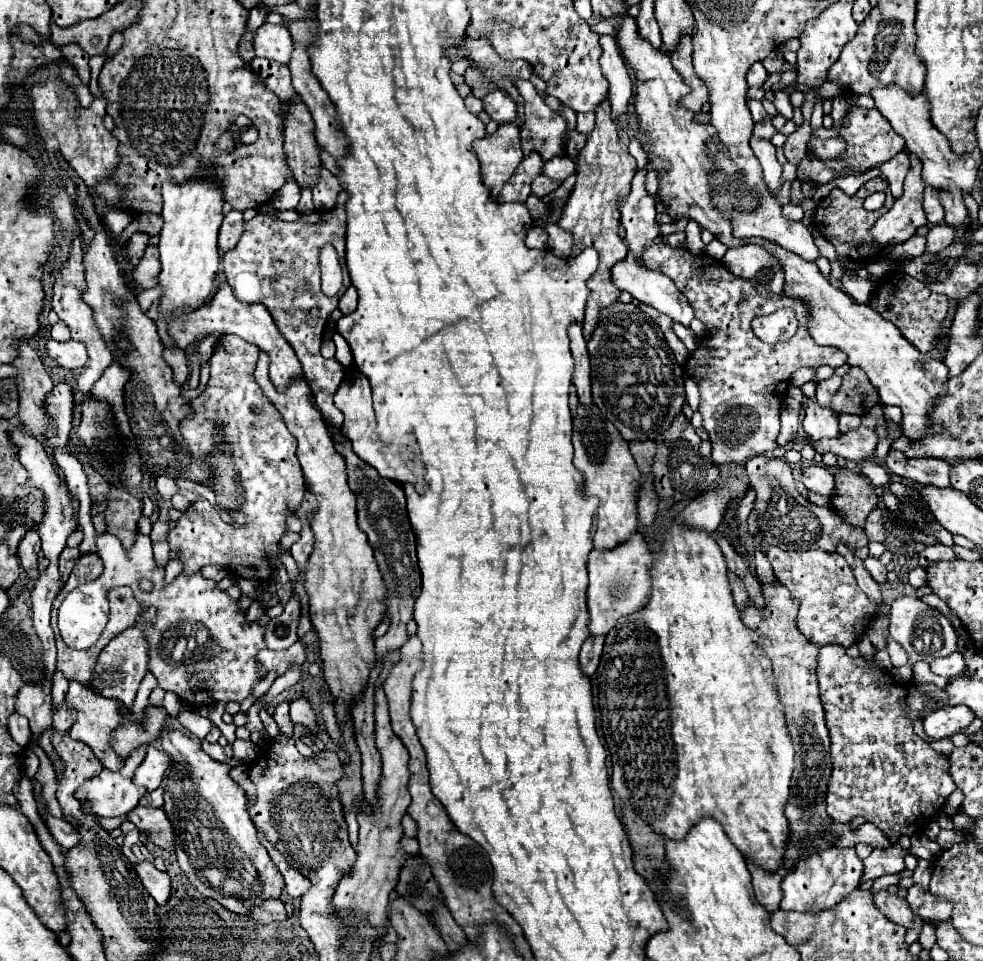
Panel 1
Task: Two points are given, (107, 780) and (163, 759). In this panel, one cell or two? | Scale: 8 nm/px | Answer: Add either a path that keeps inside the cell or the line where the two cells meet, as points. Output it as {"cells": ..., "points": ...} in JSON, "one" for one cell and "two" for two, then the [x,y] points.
{"cells":"two","points":[[147,792],[144,786],[138,786],[133,782],[133,776],[138,765],[144,761],[149,744]]}

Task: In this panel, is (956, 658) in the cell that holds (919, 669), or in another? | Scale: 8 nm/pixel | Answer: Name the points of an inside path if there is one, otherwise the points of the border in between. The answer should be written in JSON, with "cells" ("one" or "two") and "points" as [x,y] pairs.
{"cells":"two","points":[[930,664],[930,669],[932,669],[932,673],[935,673],[936,675],[940,675],[942,677],[946,677],[946,679],[949,680]]}

